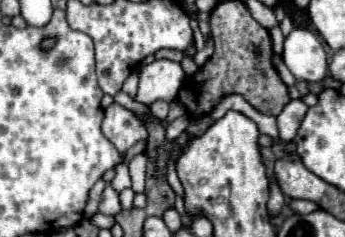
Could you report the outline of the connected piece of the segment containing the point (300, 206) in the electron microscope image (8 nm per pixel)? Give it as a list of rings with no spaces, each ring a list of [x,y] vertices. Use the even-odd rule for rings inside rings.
[[[294,200],[289,206],[293,211],[300,215],[306,215],[319,209],[316,203],[307,200]]]

